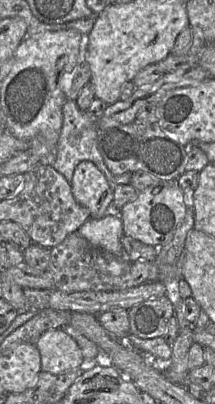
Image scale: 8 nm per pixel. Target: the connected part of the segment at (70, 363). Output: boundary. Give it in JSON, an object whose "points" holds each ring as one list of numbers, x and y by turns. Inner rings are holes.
{"points":[[62,329,45,331,36,343,40,352,41,369,51,374,84,370,85,361,76,341]]}

